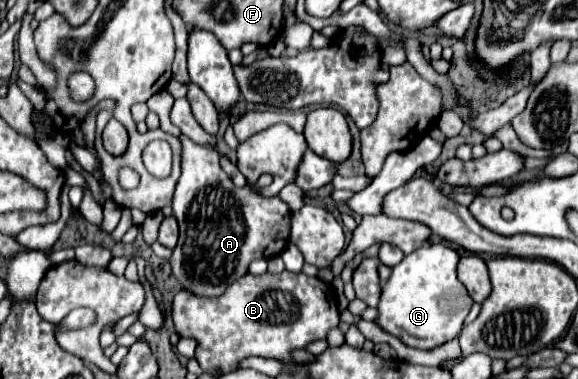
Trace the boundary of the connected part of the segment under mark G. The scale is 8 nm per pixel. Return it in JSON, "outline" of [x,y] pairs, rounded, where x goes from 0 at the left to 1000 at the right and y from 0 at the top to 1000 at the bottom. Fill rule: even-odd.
{"outline":[[[768,639],[737,644],[706,670],[678,707],[678,728],[661,760],[651,850],[702,913],[727,923],[744,923],[782,897],[799,871],[799,850],[817,813],[817,786],[789,723],[792,691],[792,660]]]}

